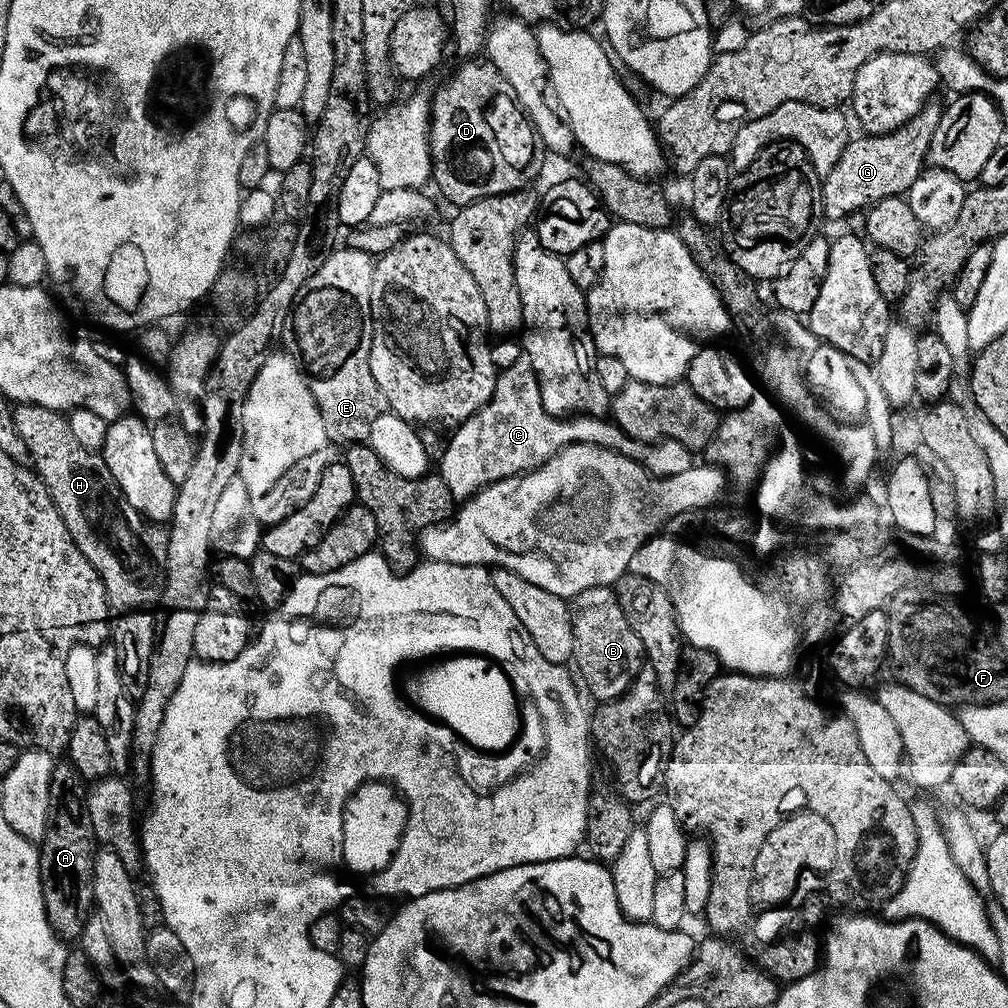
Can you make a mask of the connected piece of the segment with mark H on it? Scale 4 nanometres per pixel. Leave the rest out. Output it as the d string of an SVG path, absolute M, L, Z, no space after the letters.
M34 404L17 405L12 412L18 434L26 442L26 450L34 465L40 481L46 486L62 522L66 522L66 530L70 530L70 538L82 550L82 554L94 566L96 573L102 578L104 588L108 591L108 603L113 609L144 610L161 599L166 582L166 550L168 549L168 533L159 523L145 520L122 494L122 490L114 482L110 470L103 459L95 452L88 452L80 445L78 438L68 428L67 419L62 418L59 411L41 408Z

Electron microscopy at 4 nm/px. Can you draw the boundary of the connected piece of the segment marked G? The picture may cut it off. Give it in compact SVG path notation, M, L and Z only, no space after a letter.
M929 102L912 120L908 120L900 128L888 132L885 136L861 135L861 140L849 139L834 170L823 177L822 187L818 193L818 204L822 216L828 220L843 221L852 212L873 208L884 198L904 196L914 186L926 168L928 147L934 138L934 130L938 130L941 109Z

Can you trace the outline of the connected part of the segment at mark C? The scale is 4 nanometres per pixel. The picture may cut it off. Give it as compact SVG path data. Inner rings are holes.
M521 354L509 368L500 368L496 377L496 385L492 396L483 404L473 416L459 425L460 428L448 440L448 449L440 460L438 474L446 482L457 501L464 502L476 495L481 488L489 484L496 484L500 480L507 480L509 476L519 476L532 471L532 452L553 452L571 443L591 443L600 447L609 448L628 459L639 462L651 475L659 478L673 476L692 467L691 451L684 444L676 440L662 440L645 442L634 440L609 419L588 416L592 414L578 414L572 420L555 420L553 413L545 408L540 397L540 387L536 375L527 356Z

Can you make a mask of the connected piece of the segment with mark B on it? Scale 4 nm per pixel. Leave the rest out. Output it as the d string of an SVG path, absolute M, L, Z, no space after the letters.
M611 587L582 590L582 594L571 597L570 607L572 610L572 629L574 630L572 660L574 664L580 667L581 677L579 676L579 679L582 684L582 679L584 679L589 694L596 699L596 702L618 699L632 684L632 681L636 679L640 669L645 667L646 657L642 646L642 638L638 638L638 634L630 626L630 622L620 605L620 600Z

